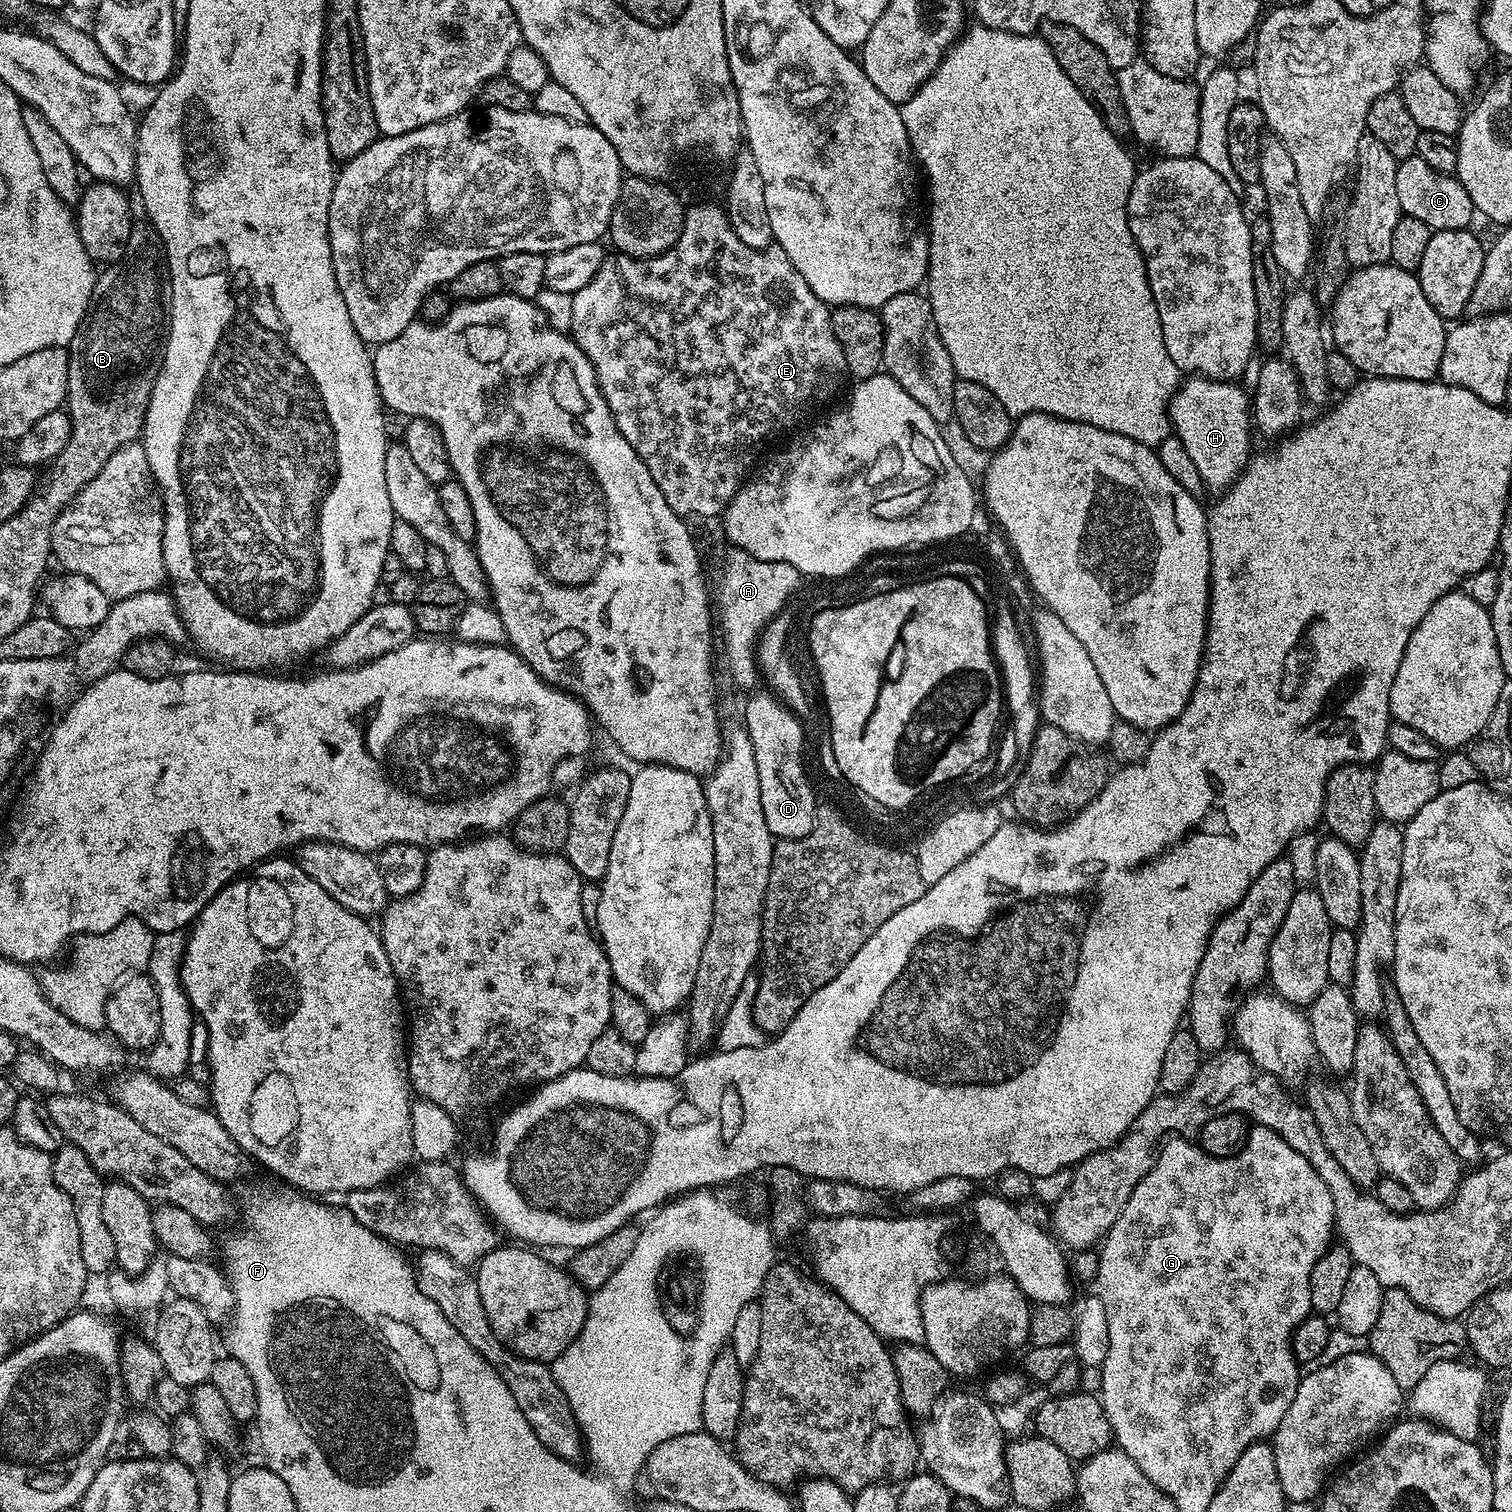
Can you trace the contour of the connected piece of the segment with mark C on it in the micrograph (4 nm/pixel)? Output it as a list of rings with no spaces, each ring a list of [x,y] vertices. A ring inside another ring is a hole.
[[[1412,155],[1397,163],[1396,185],[1401,213],[1410,218],[1418,218],[1418,222],[1426,222],[1426,226],[1433,232],[1458,230],[1471,225],[1474,209],[1470,194],[1466,194],[1466,186],[1462,186],[1455,175],[1434,170],[1434,166],[1422,157]]]

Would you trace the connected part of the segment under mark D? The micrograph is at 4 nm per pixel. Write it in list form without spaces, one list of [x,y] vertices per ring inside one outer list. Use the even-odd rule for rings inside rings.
[[[768,690],[753,691],[745,700],[748,701],[744,704],[742,723],[750,734],[750,742],[754,742],[754,762],[758,764],[758,790],[762,790],[766,826],[776,840],[806,838],[814,826],[814,794],[802,759],[806,752],[805,725]]]

